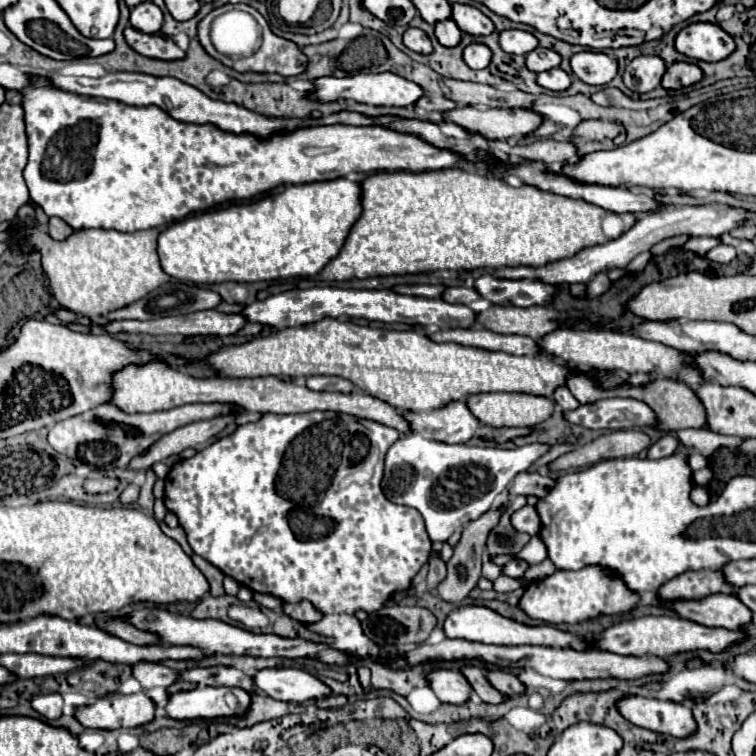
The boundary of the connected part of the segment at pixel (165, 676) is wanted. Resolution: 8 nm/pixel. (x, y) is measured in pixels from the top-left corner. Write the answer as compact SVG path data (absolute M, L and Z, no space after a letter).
M136 663L134 667L134 677L142 683L144 691L152 687L170 687L180 679L180 673L162 665L162 663Z

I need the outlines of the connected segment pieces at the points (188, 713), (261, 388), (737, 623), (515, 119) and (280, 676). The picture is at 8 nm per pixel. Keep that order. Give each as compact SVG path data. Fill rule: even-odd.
M196 687L192 691L180 691L170 695L166 711L168 717L178 721L192 721L192 719L216 719L216 717L240 717L246 715L250 707L250 693L242 689L230 687ZM226 693L232 693L240 709L232 709L226 703Z
M150 361L142 367L124 367L114 373L114 395L112 403L122 407L126 413L152 413L162 409L172 409L186 403L236 403L248 411L258 413L306 413L306 411L342 411L354 417L370 419L388 427L398 429L402 435L410 435L410 423L404 415L388 405L386 401L372 397L364 391L352 393L328 393L328 391L312 391L302 383L280 379L280 377L256 377L256 379L228 379L228 377L208 377L194 379L184 371L170 367L162 361Z
M710 595L702 601L666 603L680 617L706 627L740 629L752 621L752 611L736 595Z
M458 107L446 113L446 119L460 125L466 131L478 131L486 139L510 139L526 137L534 133L542 123L542 115L532 109L486 109Z
M292 667L262 669L254 675L254 683L266 695L288 703L302 703L308 699L320 699L332 695L332 689L324 685L320 679L302 669L292 669Z

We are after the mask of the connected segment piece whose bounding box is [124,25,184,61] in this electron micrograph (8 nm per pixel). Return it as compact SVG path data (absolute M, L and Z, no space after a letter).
M126 27L124 29L124 39L126 43L138 51L140 55L152 57L152 59L164 59L164 61L172 61L172 59L182 59L184 51L174 43L172 37L166 37L162 33L142 33L134 27Z

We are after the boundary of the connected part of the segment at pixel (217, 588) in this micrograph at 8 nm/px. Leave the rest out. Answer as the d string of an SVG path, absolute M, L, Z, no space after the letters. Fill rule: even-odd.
M192 555L192 559L194 559L194 563L196 563L196 567L204 573L204 577L208 579L208 583L210 583L210 595L214 595L214 597L220 597L220 595L224 595L224 587L222 587L222 581L224 581L224 573L220 571L220 569L216 569L214 565L210 565L206 559L202 559L202 557L196 557L196 555Z

